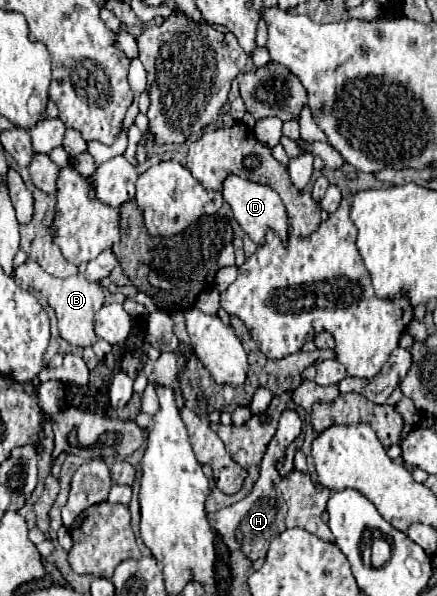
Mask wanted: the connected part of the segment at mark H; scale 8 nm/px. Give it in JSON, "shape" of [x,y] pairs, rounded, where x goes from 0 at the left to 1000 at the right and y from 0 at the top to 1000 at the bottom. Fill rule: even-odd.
{"shape":[[[652,688],[638,701],[638,715],[634,725],[625,732],[625,738],[611,748],[611,758],[597,772],[597,799],[584,809],[579,822],[570,826],[570,832],[561,832],[556,839],[547,839],[542,846],[529,846],[519,852],[506,852],[497,859],[478,859],[478,879],[483,886],[492,886],[510,909],[524,916],[524,923],[551,923],[570,940],[588,940],[602,936],[611,926],[611,913],[643,896],[652,886],[670,886],[670,883],[689,883],[693,889],[730,899],[744,909],[762,909],[767,899],[757,896],[753,883],[735,872],[735,862],[744,859],[744,846],[757,832],[757,826],[739,815],[721,815],[707,802],[707,795],[689,795],[680,789],[670,789],[657,802],[643,802],[638,792],[629,789],[629,775],[648,768],[652,752],[689,728],[689,705],[684,695],[670,688]],[[666,842],[684,842],[684,852],[670,852],[675,846]]]}

